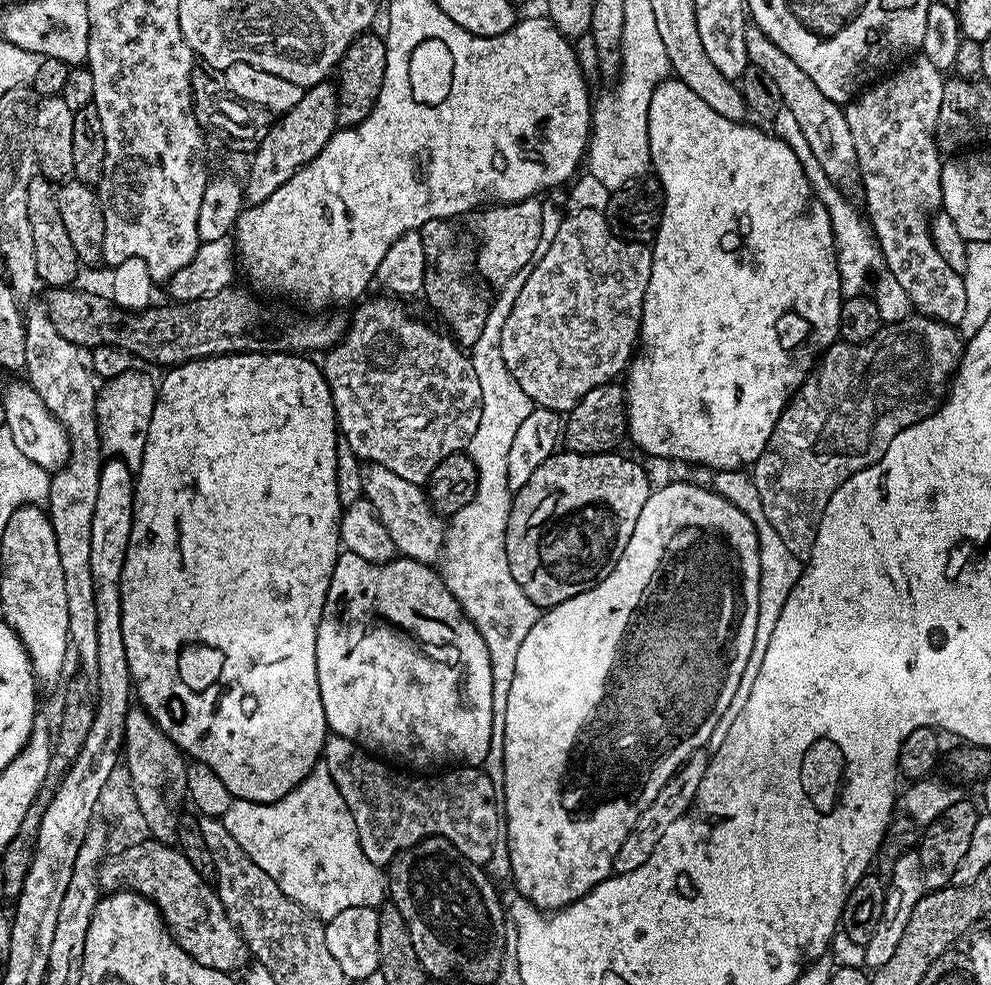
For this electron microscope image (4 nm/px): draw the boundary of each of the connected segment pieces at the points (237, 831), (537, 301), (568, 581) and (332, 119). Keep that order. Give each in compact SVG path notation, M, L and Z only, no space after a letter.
M324 763L316 764L306 774L306 778L290 794L281 800L269 804L259 804L249 800L233 799L230 810L223 816L226 830L234 834L234 842L246 850L246 854L298 906L302 906L321 921L333 920L342 910L351 908L379 909L386 900L386 876L381 865L370 862L358 842L358 826L354 826L354 814L350 814L350 806L346 806L346 798L342 798L342 790L334 786L334 778L330 778L330 770Z
M587 208L565 217L557 226L548 249L546 244L523 277L524 285L519 285L500 339L502 362L506 362L506 370L514 374L514 382L526 390L533 405L561 414L571 412L594 386L613 383L619 377L616 375L627 369L638 348L642 302L652 269L651 247L615 236L605 213Z
M557 450L553 452L538 470L534 470L530 482L526 486L515 489L512 498L512 509L510 518L506 526L506 558L510 562L510 574L514 574L514 582L522 586L522 594L530 598L537 608L547 610L590 590L598 582L602 582L618 566L618 558L626 550L626 542L630 542L630 534L634 534L634 526L638 523L638 514L642 514L642 506L646 506L646 498L654 490L653 485L648 485L648 476L644 473L644 468L640 464L635 464L632 460L627 460L624 456L619 456L619 451L610 452L569 452L567 450Z
M325 82L304 89L300 101L289 112L283 113L273 123L270 134L262 138L262 142L251 153L252 165L248 168L248 181L243 181L244 199L249 205L261 204L278 190L296 171L308 164L330 142L330 138L338 131L338 88L335 83Z

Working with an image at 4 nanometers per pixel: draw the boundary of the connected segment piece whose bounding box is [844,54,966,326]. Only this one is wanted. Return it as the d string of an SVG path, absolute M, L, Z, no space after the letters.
M923 54L915 55L906 68L901 67L886 77L879 79L871 86L865 87L855 98L848 101L844 108L844 117L846 118L846 126L850 126L850 134L854 137L854 150L858 154L858 166L860 167L860 183L862 185L862 200L868 203L868 212L866 208L866 220L870 225L870 231L876 238L880 246L880 252L884 256L884 260L888 264L888 269L894 274L894 278L898 278L902 290L906 290L906 294L910 298L913 309L919 315L929 316L931 320L941 320L943 324L959 326L962 322L962 314L966 314L966 286L961 273L950 270L950 266L946 266L946 261L942 259L942 254L938 254L938 250L932 241L932 233L930 231L930 217L941 207L940 199L942 198L942 153L936 144L936 127L938 126L939 111L942 107L943 88L945 77L942 72L937 70L933 62L926 58Z

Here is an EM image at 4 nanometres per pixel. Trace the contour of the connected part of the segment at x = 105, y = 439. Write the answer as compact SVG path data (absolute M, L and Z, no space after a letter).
M129 370L112 379L105 379L96 397L96 421L100 427L100 446L109 457L119 458L134 474L140 471L142 458L146 450L146 438L150 430L150 418L154 414L157 381L151 380L144 372Z

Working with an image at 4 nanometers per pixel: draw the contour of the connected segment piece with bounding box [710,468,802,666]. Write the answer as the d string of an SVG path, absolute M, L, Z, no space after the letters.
M726 468L715 473L716 476L710 481L713 492L717 492L722 498L726 498L738 510L742 510L754 522L758 534L760 546L760 581L758 582L758 616L755 627L754 650L750 654L750 665L759 665L762 654L770 647L770 638L774 638L774 625L782 614L782 606L786 606L786 598L790 598L790 590L798 582L802 571L802 562L782 542L782 534L774 530L770 518L766 518L766 510L762 510L762 497L758 495L758 486L752 481L747 471L739 468Z

